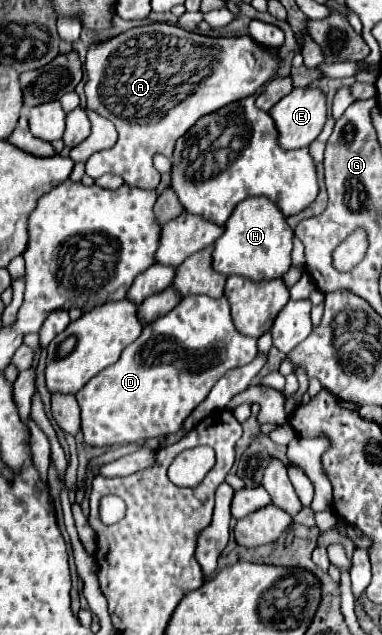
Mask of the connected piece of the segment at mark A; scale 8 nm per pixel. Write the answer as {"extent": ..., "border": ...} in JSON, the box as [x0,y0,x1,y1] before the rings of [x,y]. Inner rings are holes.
{"extent":[85,24,279,188],"border":[[[147,24],[125,34],[119,34],[103,44],[95,44],[87,52],[85,70],[85,96],[87,108],[111,120],[119,132],[113,148],[91,154],[85,168],[91,178],[103,174],[117,174],[129,186],[155,188],[159,184],[159,172],[153,168],[153,154],[161,152],[171,156],[175,140],[183,136],[201,116],[211,114],[235,100],[253,96],[267,80],[271,80],[279,70],[279,50],[269,50],[255,44],[249,34],[233,38],[207,38],[197,32],[187,32],[171,24]]]}

